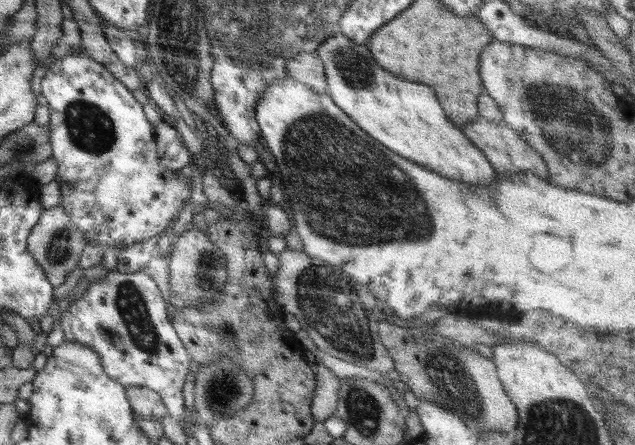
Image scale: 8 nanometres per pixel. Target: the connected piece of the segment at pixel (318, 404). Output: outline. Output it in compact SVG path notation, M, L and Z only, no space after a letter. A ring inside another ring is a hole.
M317 363L315 379L316 390L312 399L312 415L316 422L323 423L326 417L330 417L332 413L337 411L337 401L342 379L336 377L322 363Z

